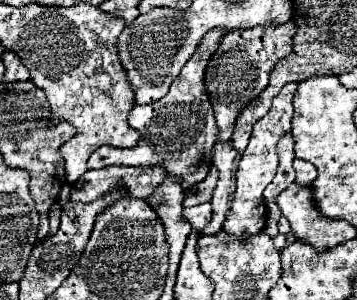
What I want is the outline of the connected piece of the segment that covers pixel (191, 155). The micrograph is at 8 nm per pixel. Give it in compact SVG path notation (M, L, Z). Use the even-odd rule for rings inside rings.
M224 29L208 31L204 35L200 47L194 51L192 59L182 67L180 75L174 79L168 95L150 105L138 105L128 113L128 123L132 129L140 131L140 143L132 149L118 147L100 147L88 159L88 169L102 169L110 165L124 167L156 167L162 165L172 177L180 179L184 191L200 183L212 165L212 147L216 143L218 125L212 113L212 105L204 87L204 71L208 67L208 59L220 47L220 39L226 35Z

